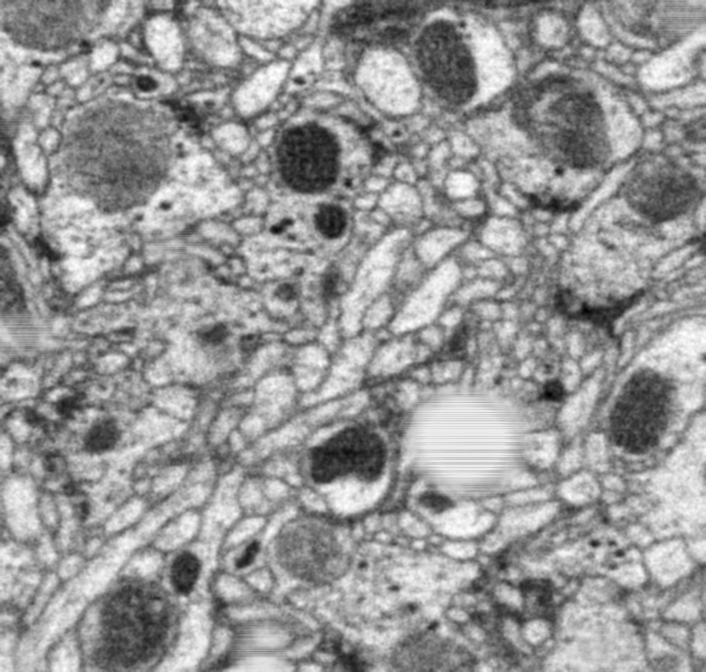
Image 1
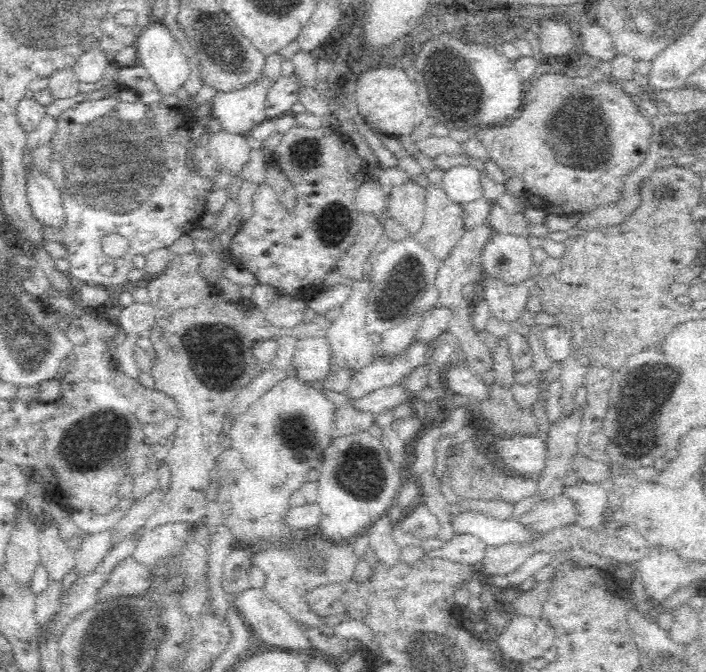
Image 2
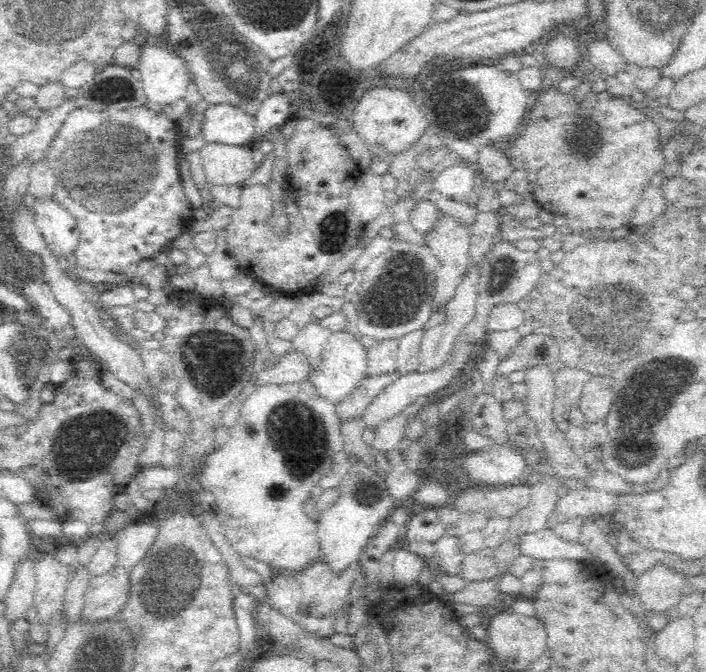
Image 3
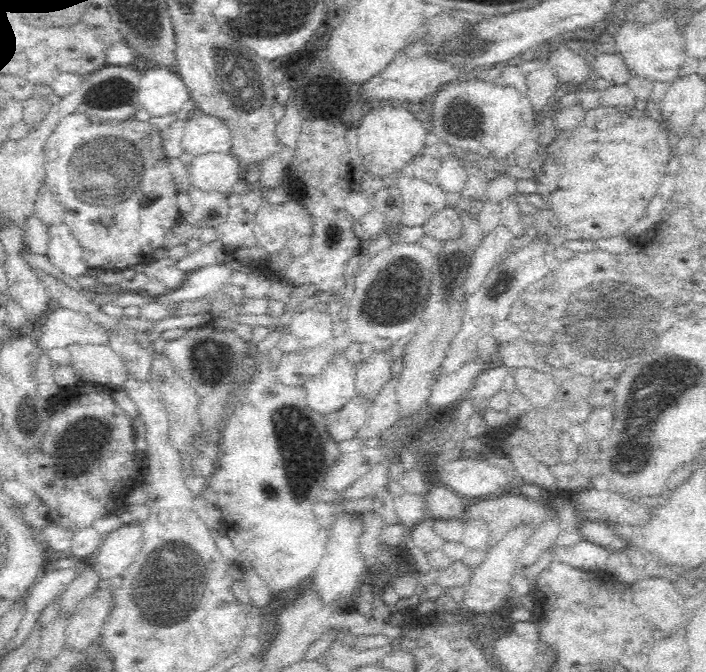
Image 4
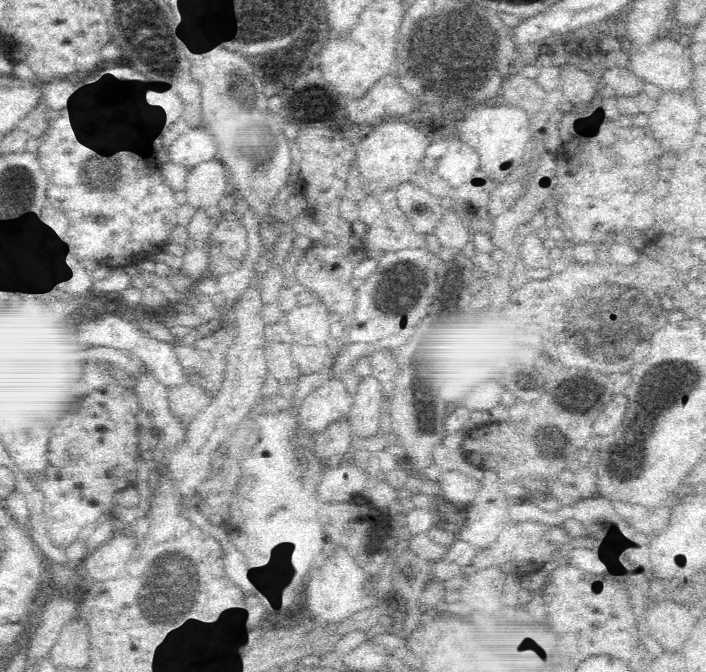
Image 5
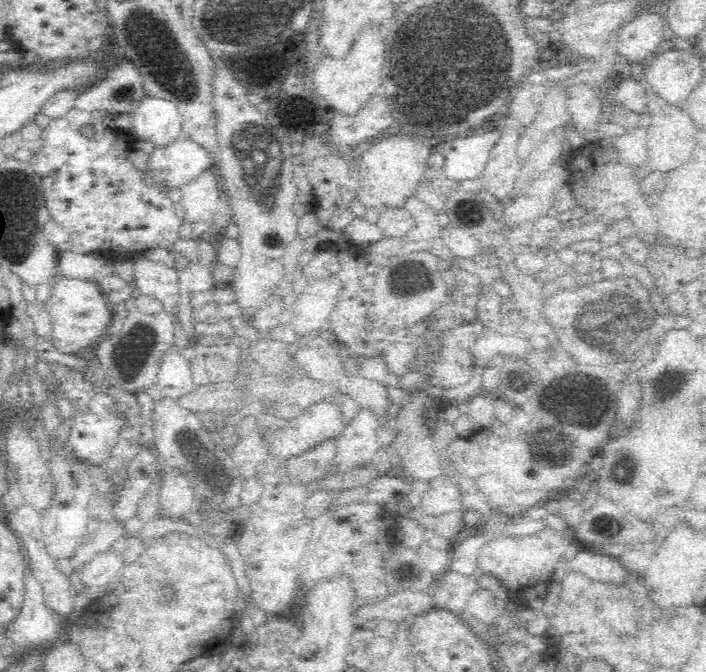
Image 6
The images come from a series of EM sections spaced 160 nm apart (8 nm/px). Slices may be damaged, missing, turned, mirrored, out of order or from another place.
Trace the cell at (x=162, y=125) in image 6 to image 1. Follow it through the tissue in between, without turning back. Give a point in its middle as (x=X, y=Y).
(x=161, y=36)

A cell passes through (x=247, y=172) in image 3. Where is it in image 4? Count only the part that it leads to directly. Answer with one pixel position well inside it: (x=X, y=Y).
(x=218, y=174)

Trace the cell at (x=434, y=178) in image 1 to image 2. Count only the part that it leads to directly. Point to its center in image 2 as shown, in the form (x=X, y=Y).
(x=444, y=226)

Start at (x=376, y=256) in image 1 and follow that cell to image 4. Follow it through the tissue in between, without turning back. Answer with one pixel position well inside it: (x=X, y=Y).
(x=332, y=390)

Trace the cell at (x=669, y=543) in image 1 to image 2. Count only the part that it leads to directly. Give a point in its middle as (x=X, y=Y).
(x=662, y=575)

